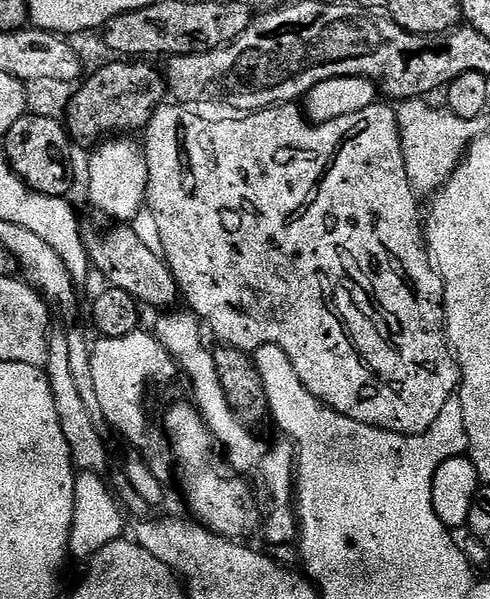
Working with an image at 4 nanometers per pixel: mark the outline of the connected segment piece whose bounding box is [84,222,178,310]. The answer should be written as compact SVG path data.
M120 222L112 227L116 227L116 228L110 229L108 232L108 236L91 236L91 235L89 235L87 237L87 239L85 239L84 245L86 246L86 250L88 251L88 259L90 261L91 267L93 269L95 269L95 271L97 268L97 270L100 271L101 274L104 275L106 279L108 279L105 281L107 281L107 283L109 285L111 285L111 287L117 288L118 290L126 290L126 294L130 294L131 296L133 296L135 298L135 300L137 300L137 302L139 302L141 305L153 304L154 307L160 308L160 309L156 309L156 310L162 310L162 309L165 309L167 306L175 305L172 303L174 303L175 300L178 300L178 289L176 287L176 279L173 278L172 272L171 272L171 270L169 270L168 265L167 265L163 255L161 255L160 252L155 252L154 250L149 250L148 247L146 247L143 244L143 242L141 242L141 240L138 239L138 234L135 232L135 230L132 229L127 223Z

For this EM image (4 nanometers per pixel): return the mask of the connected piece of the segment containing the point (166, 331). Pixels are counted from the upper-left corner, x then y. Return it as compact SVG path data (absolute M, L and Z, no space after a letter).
M168 310L163 314L157 315L160 316L156 320L156 328L154 327L154 335L157 342L172 355L172 359L178 365L181 373L188 372L193 386L196 387L196 397L194 397L194 400L199 407L200 415L203 416L204 423L207 424L208 431L212 433L213 441L217 444L217 447L219 449L221 447L224 450L229 464L234 468L232 470L238 474L241 474L240 472L248 472L248 476L254 482L255 486L260 491L265 492L271 502L278 508L278 512L268 513L264 520L262 530L267 542L274 546L286 546L290 543L293 545L299 537L298 521L292 503L294 498L295 447L289 441L282 440L282 443L274 444L268 450L262 441L252 440L249 427L241 423L237 418L236 412L229 405L226 394L222 391L222 384L218 379L218 370L214 370L214 358L212 357L209 345L204 345L204 340L200 337L200 328L202 329L201 321L191 311L172 311L176 310Z

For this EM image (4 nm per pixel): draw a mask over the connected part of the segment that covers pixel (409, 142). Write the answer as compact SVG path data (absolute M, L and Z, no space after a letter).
M409 98L396 108L396 125L400 128L400 150L404 156L404 166L413 189L421 193L431 193L437 187L436 168L451 170L462 156L462 148L456 145L457 116L444 106L431 108L426 101L424 98Z

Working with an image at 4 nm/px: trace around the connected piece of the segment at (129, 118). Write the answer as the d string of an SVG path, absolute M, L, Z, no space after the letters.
M115 62L97 67L92 72L93 76L71 93L66 104L69 137L95 141L105 134L124 134L127 128L140 130L147 125L161 99L162 76L150 65L140 63L144 62Z

